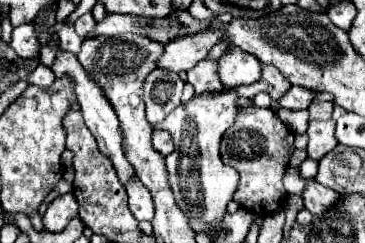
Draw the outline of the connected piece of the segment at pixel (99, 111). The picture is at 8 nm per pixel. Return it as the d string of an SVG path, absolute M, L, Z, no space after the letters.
M57 48L55 52L55 62L51 66L51 70L55 72L57 78L61 76L69 76L75 84L75 98L77 98L77 104L79 104L79 110L83 114L83 120L85 120L85 126L91 130L91 134L95 136L97 144L99 144L99 150L113 162L113 168L121 180L123 186L129 184L129 180L135 176L133 172L133 166L129 164L129 160L125 160L125 152L123 152L123 138L121 138L121 130L119 130L119 120L117 120L117 114L109 102L109 98L105 96L103 88L97 86L95 80L91 80L85 72L85 68L81 68L79 60L75 54L69 54L69 52L61 52L61 48Z

